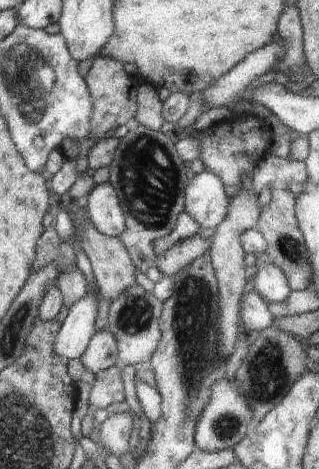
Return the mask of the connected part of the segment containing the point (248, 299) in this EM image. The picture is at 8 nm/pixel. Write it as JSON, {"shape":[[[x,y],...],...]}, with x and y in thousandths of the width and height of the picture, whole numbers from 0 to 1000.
{"shape":[[[777,614],[755,638],[752,689],[774,706],[812,708],[859,689],[859,672],[843,663],[831,638],[790,614]]]}

